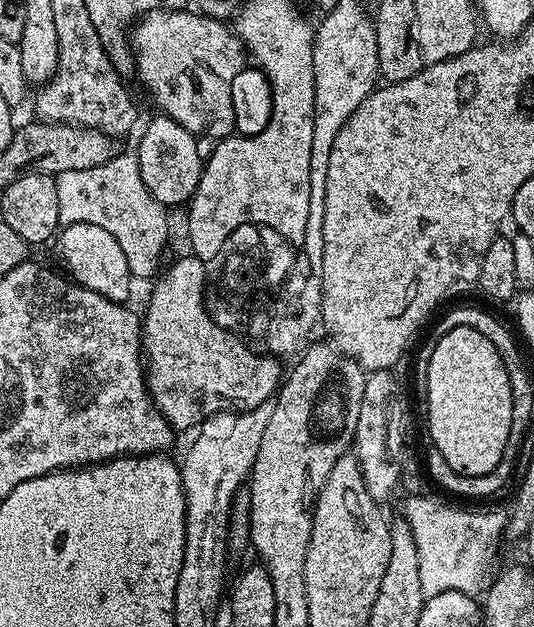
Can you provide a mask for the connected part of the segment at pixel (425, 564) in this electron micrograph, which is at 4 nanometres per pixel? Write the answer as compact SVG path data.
M409 496L405 500L403 519L411 526L411 534L415 534L419 579L426 598L447 594L447 590L477 594L486 587L490 579L489 559L505 534L507 516L504 511L472 512L469 508L444 504L433 496Z

